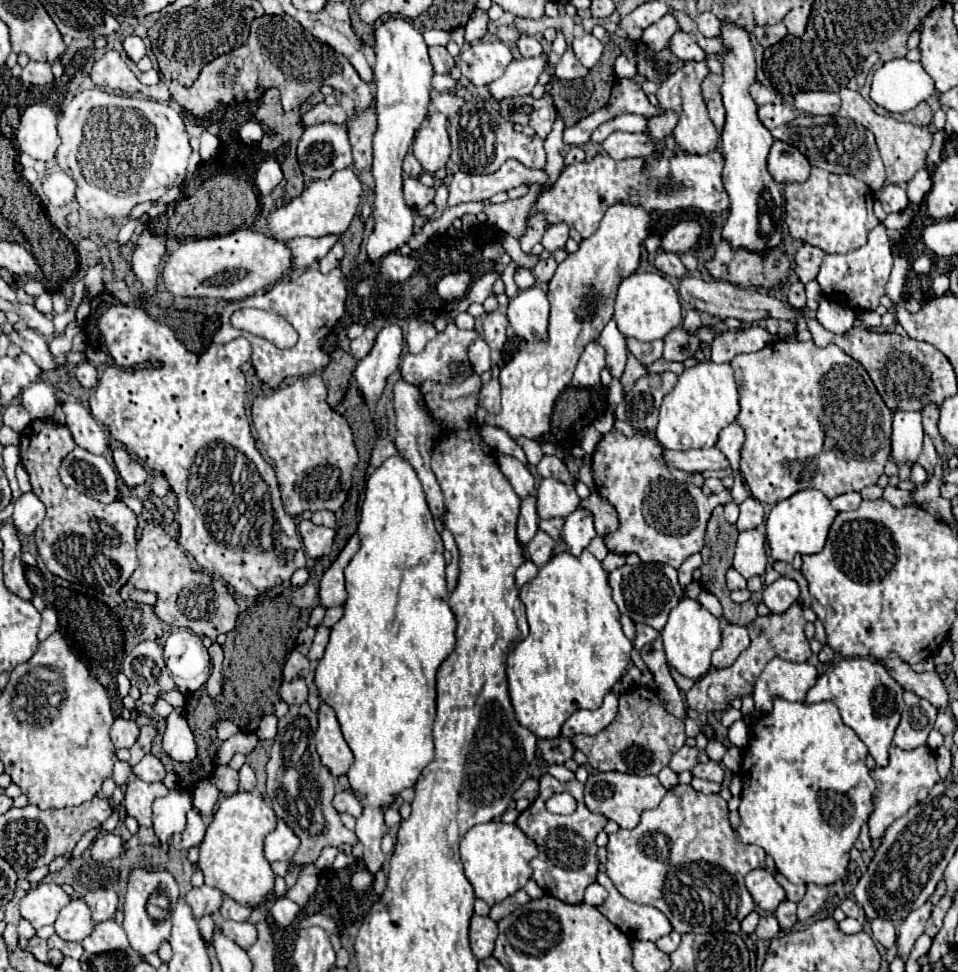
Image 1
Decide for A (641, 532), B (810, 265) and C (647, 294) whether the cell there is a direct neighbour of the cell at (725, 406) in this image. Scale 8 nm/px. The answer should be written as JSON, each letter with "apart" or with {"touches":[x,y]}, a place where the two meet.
{"A":{"touches":[658,443]},"B":"apart","C":"apart"}

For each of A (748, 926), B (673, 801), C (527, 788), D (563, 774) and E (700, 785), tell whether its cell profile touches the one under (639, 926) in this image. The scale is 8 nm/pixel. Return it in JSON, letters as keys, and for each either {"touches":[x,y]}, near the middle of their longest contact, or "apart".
{"A":"apart","B":{"touches":[639,903]},"C":"apart","D":"apart","E":"apart"}

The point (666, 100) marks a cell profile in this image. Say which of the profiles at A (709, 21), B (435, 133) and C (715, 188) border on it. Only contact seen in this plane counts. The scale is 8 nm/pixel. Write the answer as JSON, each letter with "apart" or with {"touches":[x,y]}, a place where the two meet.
{"A":"apart","B":"apart","C":{"touches":[698,153]}}

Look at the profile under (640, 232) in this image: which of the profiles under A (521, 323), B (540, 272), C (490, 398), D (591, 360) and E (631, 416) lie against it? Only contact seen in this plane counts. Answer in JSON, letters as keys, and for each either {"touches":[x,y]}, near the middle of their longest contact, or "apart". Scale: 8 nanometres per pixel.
{"A":{"touches":[547,319]},"B":{"touches":[553,275]},"C":{"touches":[500,397]},"D":{"touches":[578,360]},"E":"apart"}

